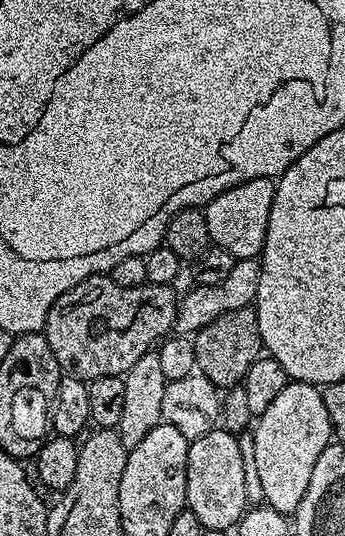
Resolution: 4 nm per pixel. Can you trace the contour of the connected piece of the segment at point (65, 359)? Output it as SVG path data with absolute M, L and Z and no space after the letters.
M99 274L81 280L72 290L60 294L46 312L44 335L67 376L87 382L105 376L125 377L129 368L175 327L168 322L166 310L166 291L171 285L139 282L125 288L112 277Z

